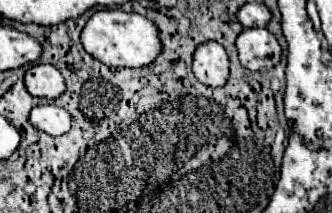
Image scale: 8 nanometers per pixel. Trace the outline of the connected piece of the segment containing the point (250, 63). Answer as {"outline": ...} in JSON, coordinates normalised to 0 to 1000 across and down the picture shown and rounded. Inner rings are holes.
{"outline":[[[747,131],[711,188],[723,300],[759,338],[813,329],[843,291],[849,225],[801,131]]]}

